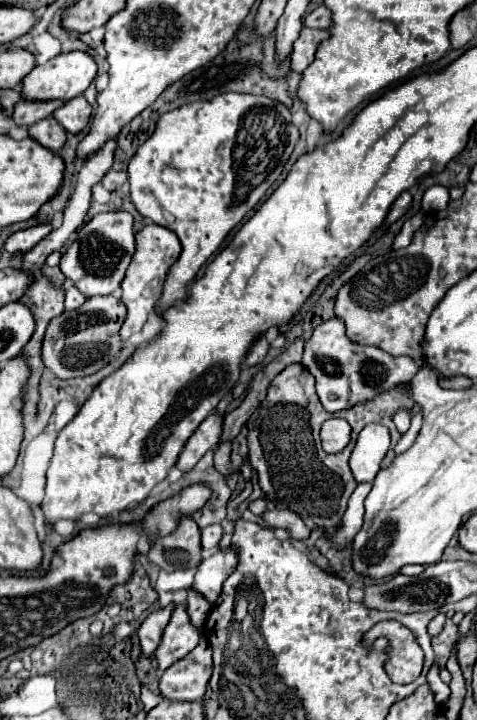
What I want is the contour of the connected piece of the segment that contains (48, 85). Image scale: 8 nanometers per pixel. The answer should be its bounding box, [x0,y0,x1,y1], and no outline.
[22,51,98,101]

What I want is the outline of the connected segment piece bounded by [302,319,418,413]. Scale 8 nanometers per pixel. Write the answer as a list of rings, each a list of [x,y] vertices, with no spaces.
[[[330,319],[316,327],[304,347],[302,365],[316,377],[316,393],[328,413],[350,409],[364,401],[372,401],[380,393],[410,381],[418,371],[418,365],[412,357],[394,357],[378,347],[352,343],[346,337],[346,329],[340,319]]]

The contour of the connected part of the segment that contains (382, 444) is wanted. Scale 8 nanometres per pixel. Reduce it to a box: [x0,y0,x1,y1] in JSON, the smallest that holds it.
[349,425,390,483]

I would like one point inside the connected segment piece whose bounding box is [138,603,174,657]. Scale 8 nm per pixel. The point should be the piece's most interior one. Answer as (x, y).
(150, 632)

